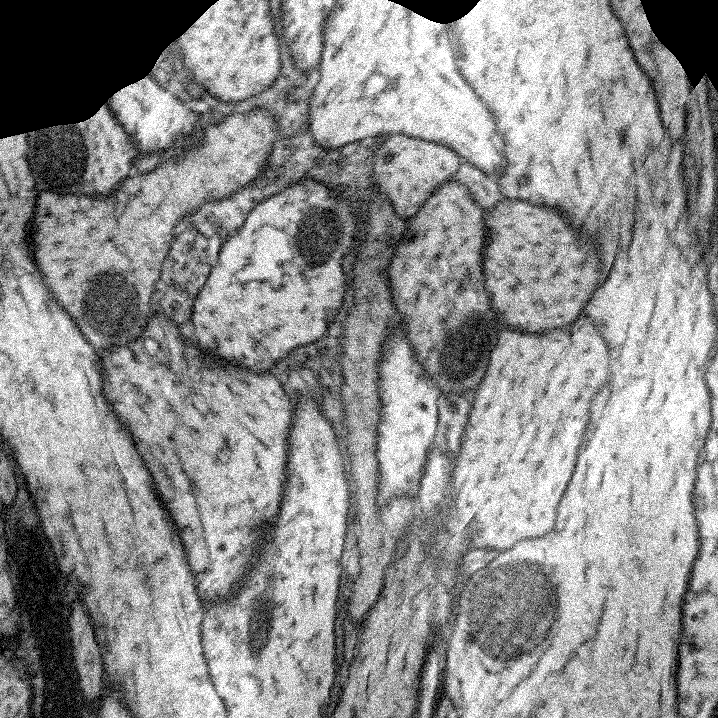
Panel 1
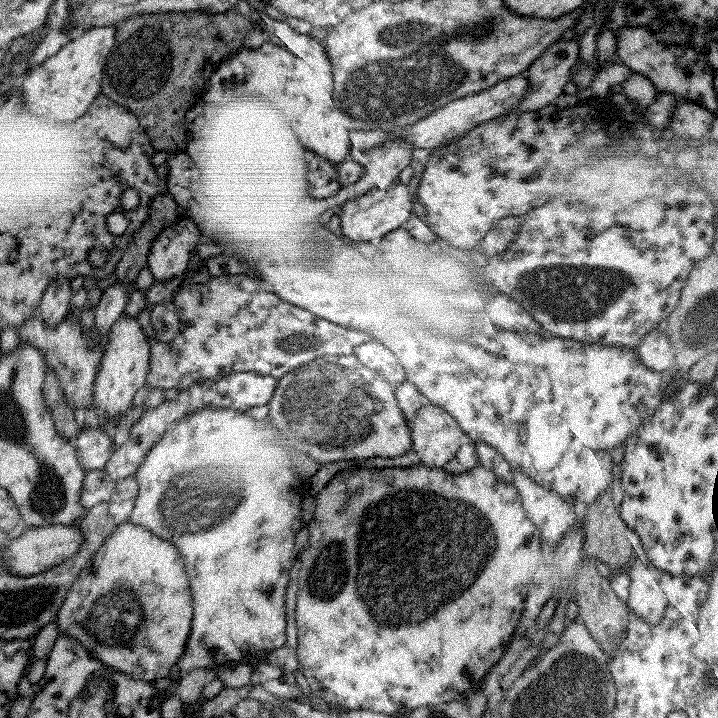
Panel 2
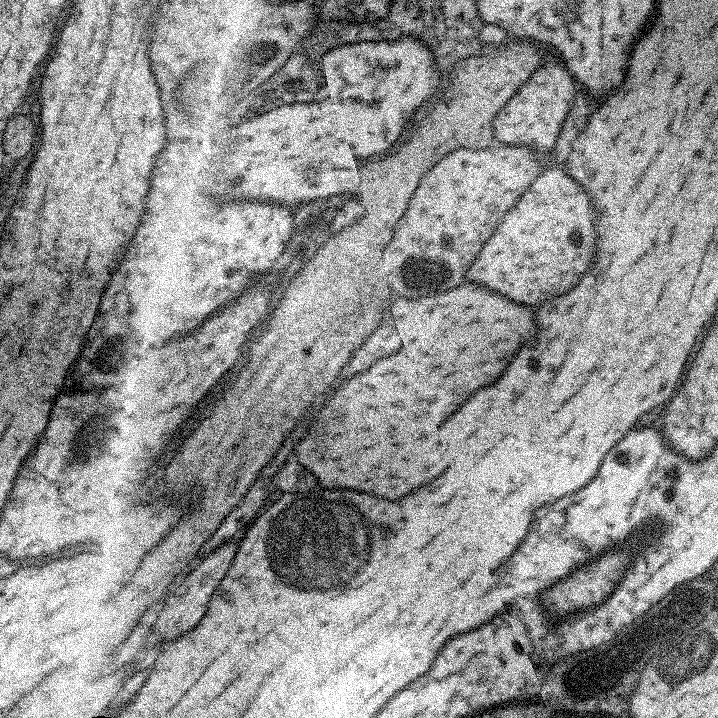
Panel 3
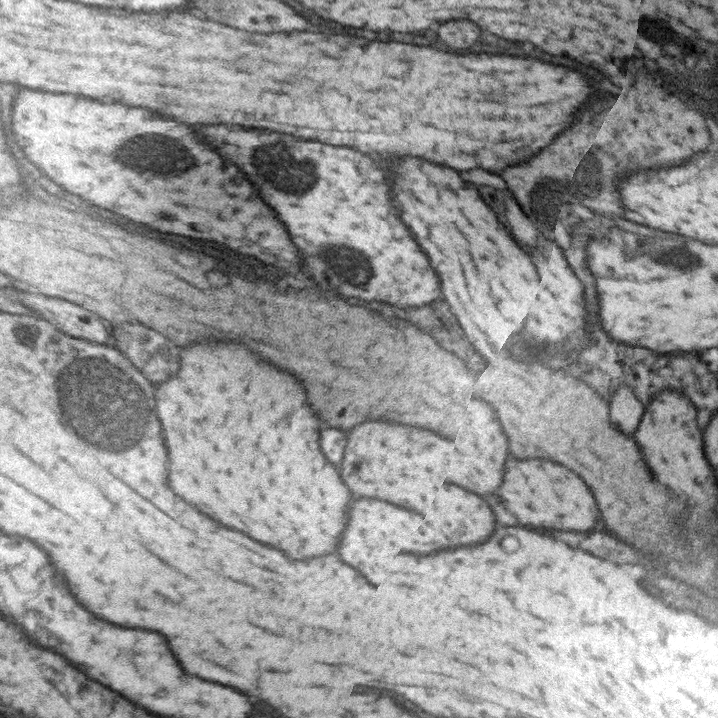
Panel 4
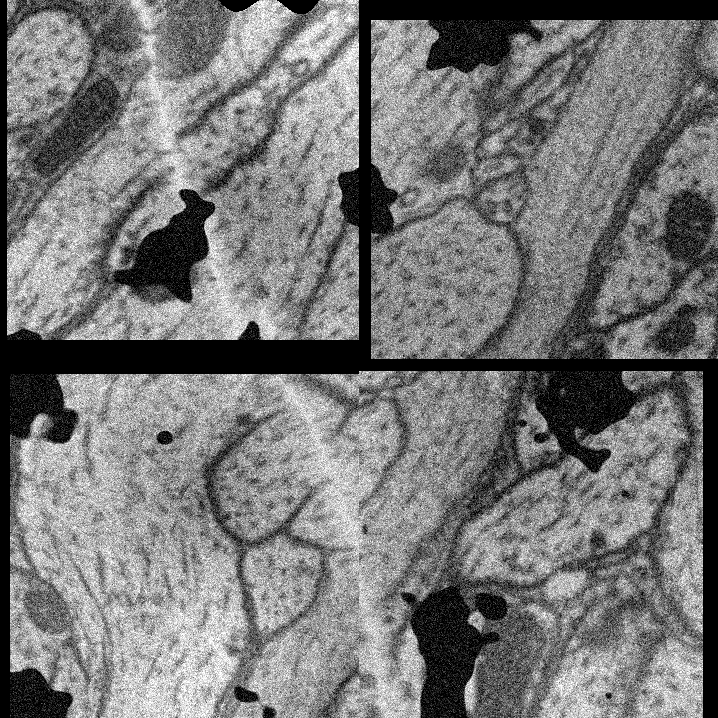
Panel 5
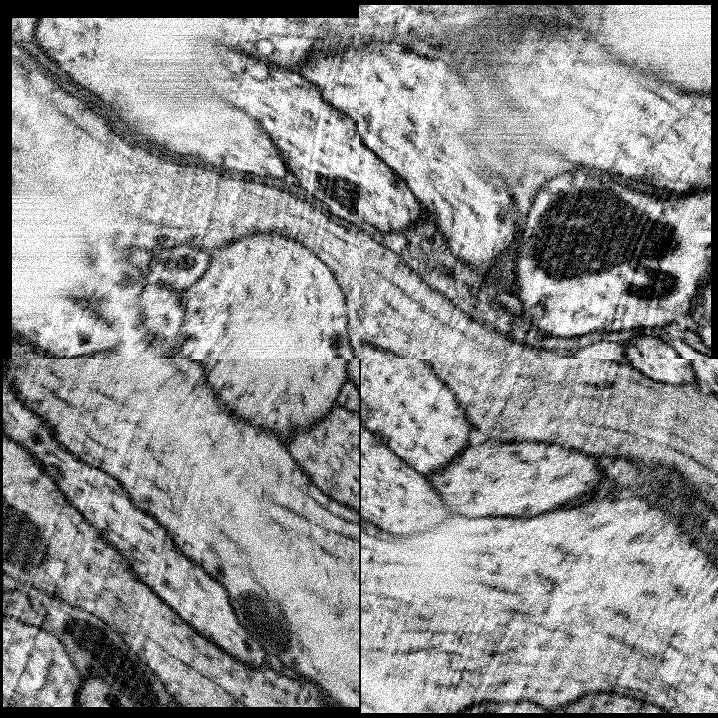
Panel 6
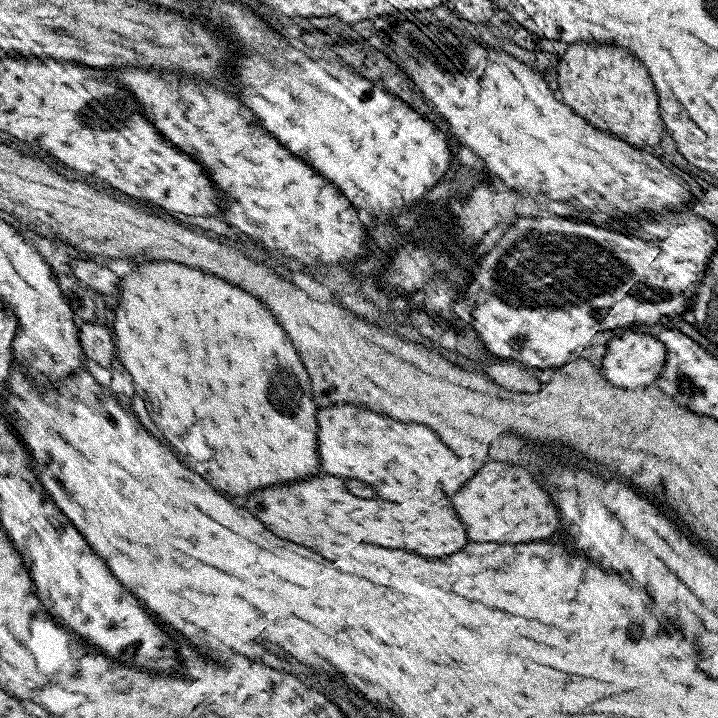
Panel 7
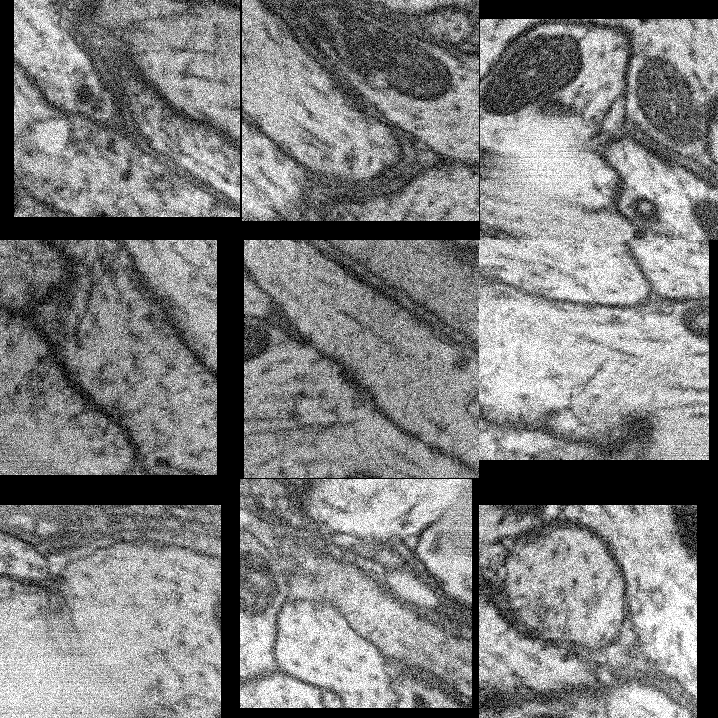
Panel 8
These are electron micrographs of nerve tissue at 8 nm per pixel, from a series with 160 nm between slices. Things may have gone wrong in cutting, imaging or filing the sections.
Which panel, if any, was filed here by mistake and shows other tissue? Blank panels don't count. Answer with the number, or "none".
2

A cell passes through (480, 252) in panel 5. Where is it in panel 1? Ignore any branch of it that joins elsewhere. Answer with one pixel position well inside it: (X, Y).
(522, 450)

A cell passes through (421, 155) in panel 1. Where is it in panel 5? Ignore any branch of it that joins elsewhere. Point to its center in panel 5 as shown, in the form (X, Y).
(277, 574)

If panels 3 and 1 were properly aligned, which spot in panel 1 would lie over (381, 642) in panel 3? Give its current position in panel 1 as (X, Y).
(623, 649)

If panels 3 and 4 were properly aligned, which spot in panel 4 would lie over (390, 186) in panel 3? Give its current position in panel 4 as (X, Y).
(443, 419)

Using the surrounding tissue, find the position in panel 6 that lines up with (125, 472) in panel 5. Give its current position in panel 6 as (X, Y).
(367, 604)

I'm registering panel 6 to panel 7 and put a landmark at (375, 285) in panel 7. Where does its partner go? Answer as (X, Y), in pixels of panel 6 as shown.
(405, 236)

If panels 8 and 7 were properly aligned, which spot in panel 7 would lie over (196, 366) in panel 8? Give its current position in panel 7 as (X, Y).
(254, 131)

